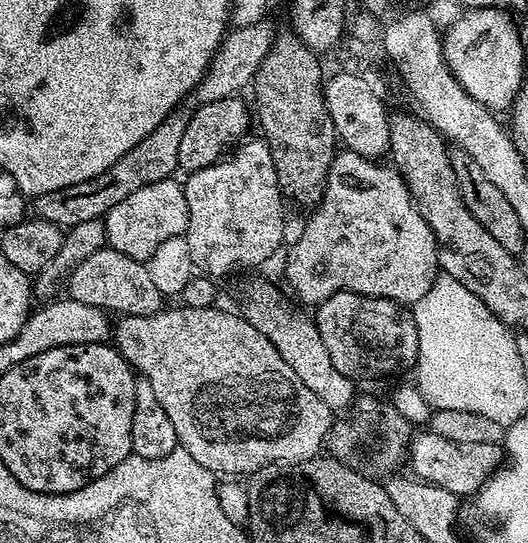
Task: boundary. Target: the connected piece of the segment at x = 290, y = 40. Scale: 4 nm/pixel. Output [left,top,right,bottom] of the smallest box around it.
[251,34,339,210]

